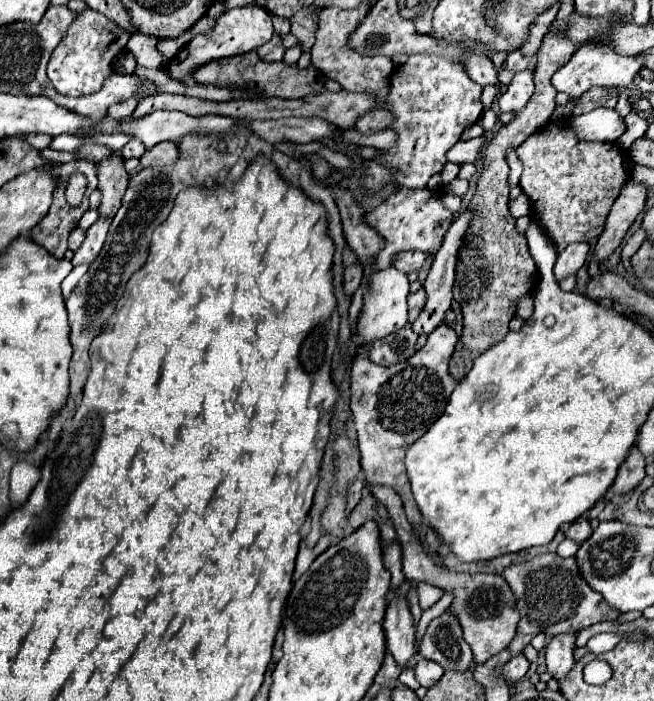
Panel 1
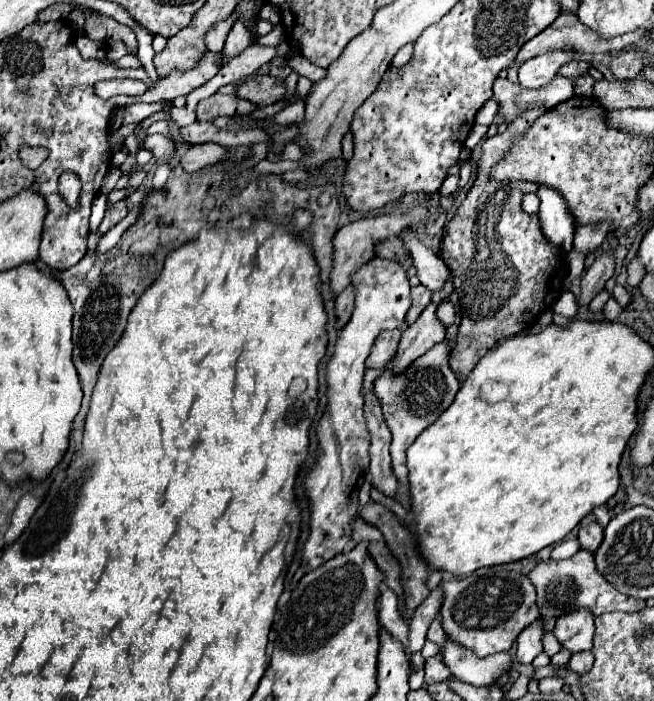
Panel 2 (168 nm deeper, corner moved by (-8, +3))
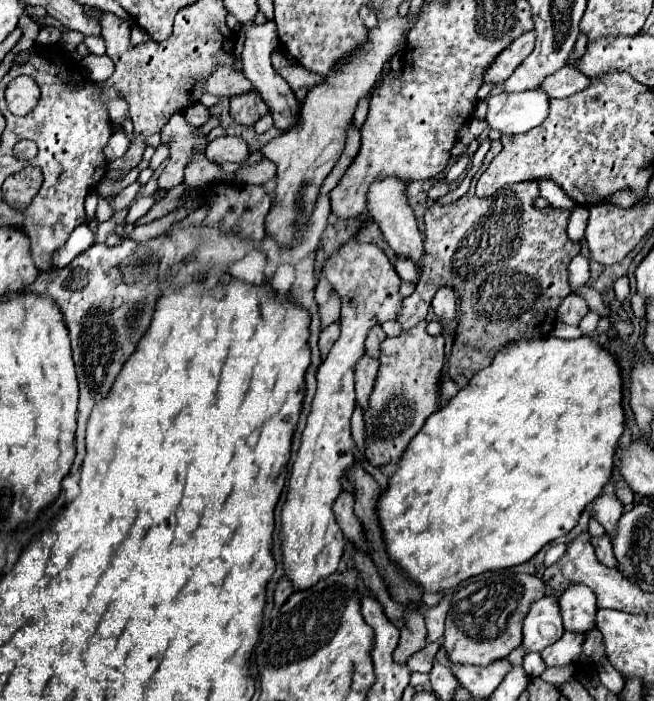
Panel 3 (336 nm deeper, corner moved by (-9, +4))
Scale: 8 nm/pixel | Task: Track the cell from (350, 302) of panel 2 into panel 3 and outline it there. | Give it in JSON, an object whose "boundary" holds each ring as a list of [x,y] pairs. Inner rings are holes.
{"boundary":[[[334,322],[332,326],[328,326],[326,330],[322,330],[322,334],[320,334],[320,340],[318,340],[318,348],[320,348],[320,360],[324,360],[326,358],[326,354],[330,352],[330,348],[332,348],[332,344],[336,342],[336,338],[340,336],[340,326],[338,326],[338,322]]]}

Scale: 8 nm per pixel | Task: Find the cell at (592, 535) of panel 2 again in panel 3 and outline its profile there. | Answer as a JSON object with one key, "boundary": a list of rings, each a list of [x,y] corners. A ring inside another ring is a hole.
{"boundary":[[[606,534],[602,538],[592,538],[592,546],[596,550],[596,558],[600,564],[608,566],[608,568],[616,568],[616,558],[612,552],[612,544],[610,538],[606,538]]]}

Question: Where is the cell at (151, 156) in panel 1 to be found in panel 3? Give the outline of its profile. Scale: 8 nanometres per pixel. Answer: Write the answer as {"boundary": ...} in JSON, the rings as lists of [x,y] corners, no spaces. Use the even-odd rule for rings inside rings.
{"boundary":[[[220,136],[212,140],[206,148],[206,158],[210,162],[244,162],[250,156],[248,144],[238,136]]]}

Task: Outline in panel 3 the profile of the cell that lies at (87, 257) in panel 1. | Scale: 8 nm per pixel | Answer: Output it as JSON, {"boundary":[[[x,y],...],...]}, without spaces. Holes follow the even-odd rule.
{"boundary":[[[134,182],[134,184],[126,186],[126,188],[112,200],[112,208],[114,208],[114,212],[118,212],[118,210],[122,210],[122,208],[128,208],[128,206],[132,204],[132,200],[136,198],[138,190],[140,190],[140,182]]]}

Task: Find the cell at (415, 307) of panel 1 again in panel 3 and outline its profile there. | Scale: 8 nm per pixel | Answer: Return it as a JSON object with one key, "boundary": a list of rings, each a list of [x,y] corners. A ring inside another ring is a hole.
{"boundary":[[[500,140],[492,142],[478,174],[471,180],[470,190],[458,202],[448,206],[434,204],[426,210],[420,282],[416,290],[404,298],[396,316],[402,330],[410,330],[426,318],[436,284],[454,284],[462,300],[462,314],[458,342],[452,348],[446,372],[460,388],[466,386],[476,372],[490,366],[498,350],[506,344],[520,338],[550,336],[556,324],[556,310],[570,294],[568,262],[580,252],[580,244],[574,244],[566,234],[568,212],[552,206],[538,210],[534,206],[538,198],[536,182],[514,184],[488,198],[476,196],[477,179],[500,150]]]}

